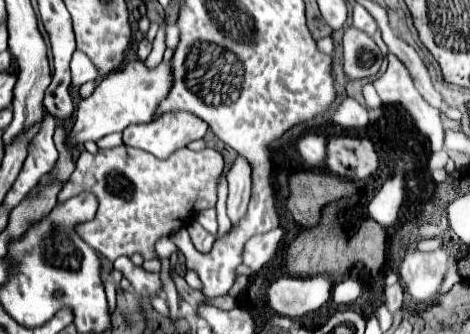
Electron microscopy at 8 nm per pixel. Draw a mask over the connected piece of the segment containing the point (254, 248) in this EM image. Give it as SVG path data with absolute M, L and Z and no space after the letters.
M277 227L265 235L251 237L243 251L243 263L249 265L253 271L259 271L265 263L269 263L275 257L277 247L283 241L283 235L285 235L285 231L281 227Z

